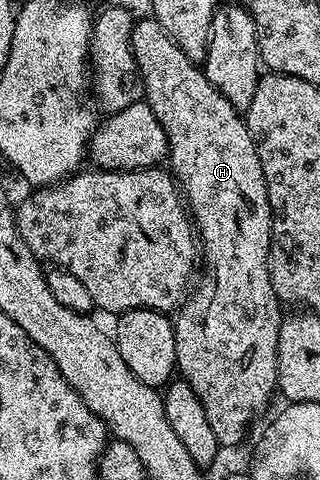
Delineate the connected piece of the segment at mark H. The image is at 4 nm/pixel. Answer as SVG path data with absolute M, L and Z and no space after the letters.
M147 16L136 21L131 30L131 50L135 53L137 74L143 83L143 93L145 100L153 108L157 120L165 128L167 133L167 144L169 147L170 173L176 182L179 183L180 191L189 207L189 213L193 219L193 225L197 231L198 241L201 243L201 254L207 257L207 271L203 274L203 279L190 291L189 297L179 307L174 315L175 323L175 343L177 344L177 356L175 365L181 378L186 381L197 399L201 402L201 407L205 410L206 419L213 428L213 433L219 442L220 447L239 446L243 442L243 437L247 434L247 429L251 426L251 421L266 408L271 402L271 393L276 393L279 384L279 372L277 370L277 340L279 339L279 329L283 323L285 314L281 309L281 303L273 292L271 283L271 209L269 208L269 196L267 195L267 185L265 184L265 172L261 172L261 160L257 156L257 148L253 136L247 127L247 119L233 104L219 94L218 88L209 84L209 80L203 75L202 69L191 58L181 50L181 48L171 39L170 34L154 16Z

